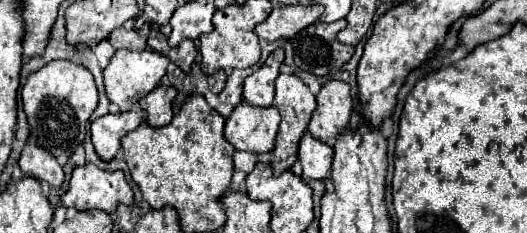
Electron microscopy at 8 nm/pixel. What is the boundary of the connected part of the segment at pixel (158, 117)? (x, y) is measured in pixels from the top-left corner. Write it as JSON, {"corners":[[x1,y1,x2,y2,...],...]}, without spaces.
{"corners":[[158,85,146,97,140,99,140,107,146,111,146,123,152,127,164,127,172,121,172,101,176,89,172,85]]}

